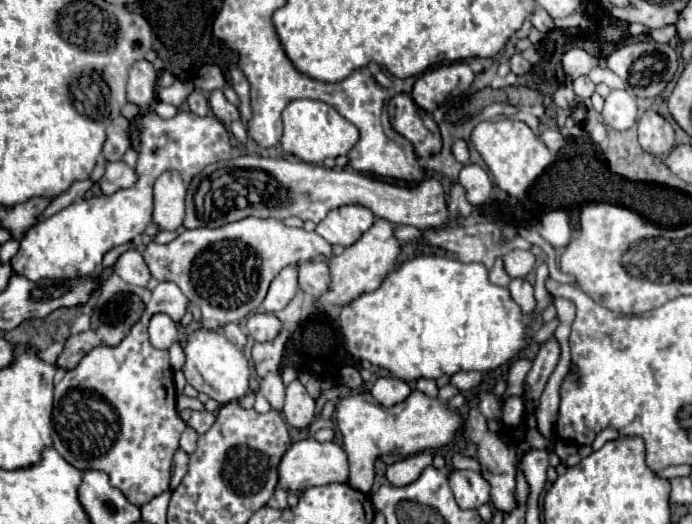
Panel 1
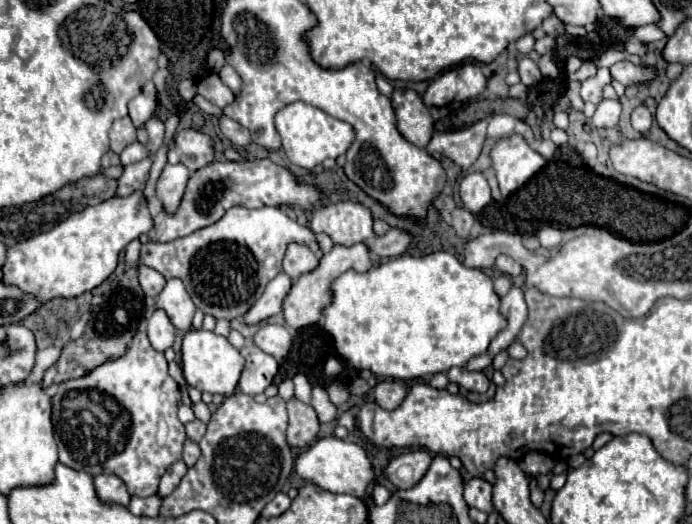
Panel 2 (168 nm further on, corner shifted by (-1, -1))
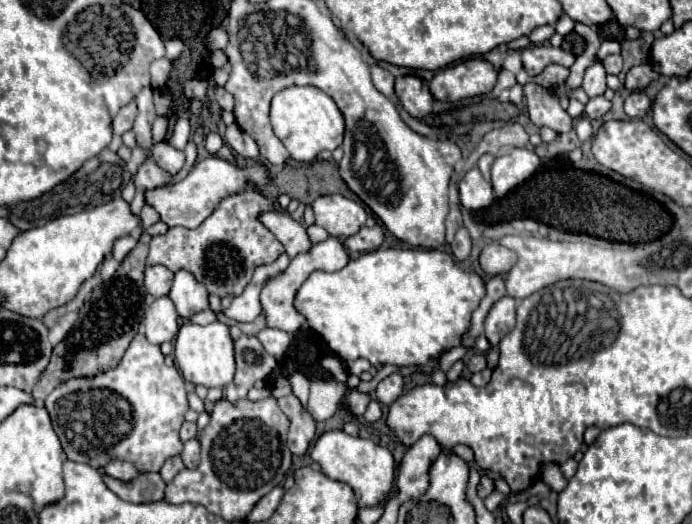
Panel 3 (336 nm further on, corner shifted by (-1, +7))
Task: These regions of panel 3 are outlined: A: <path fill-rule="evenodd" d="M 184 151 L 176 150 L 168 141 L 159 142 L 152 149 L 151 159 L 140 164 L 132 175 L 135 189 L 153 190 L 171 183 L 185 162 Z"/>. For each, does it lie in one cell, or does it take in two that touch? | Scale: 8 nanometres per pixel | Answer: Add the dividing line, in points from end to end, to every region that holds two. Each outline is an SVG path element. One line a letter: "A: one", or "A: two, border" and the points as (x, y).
A: two, border (151, 159), (165, 169), (172, 177)

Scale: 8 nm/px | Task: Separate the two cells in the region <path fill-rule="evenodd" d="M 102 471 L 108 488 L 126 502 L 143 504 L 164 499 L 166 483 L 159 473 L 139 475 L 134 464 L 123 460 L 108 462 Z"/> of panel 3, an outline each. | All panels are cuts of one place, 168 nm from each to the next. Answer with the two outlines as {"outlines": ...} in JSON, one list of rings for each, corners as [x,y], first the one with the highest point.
{"outlines":[[[[123,460],[108,462],[108,464],[104,465],[102,471],[107,476],[122,482],[129,482],[133,478],[136,478],[136,476],[139,476],[139,472],[134,467],[134,464]]],[[[105,473],[103,475],[108,488],[126,502],[143,504],[164,499],[166,483],[159,473],[139,475],[129,482],[116,480]]]]}

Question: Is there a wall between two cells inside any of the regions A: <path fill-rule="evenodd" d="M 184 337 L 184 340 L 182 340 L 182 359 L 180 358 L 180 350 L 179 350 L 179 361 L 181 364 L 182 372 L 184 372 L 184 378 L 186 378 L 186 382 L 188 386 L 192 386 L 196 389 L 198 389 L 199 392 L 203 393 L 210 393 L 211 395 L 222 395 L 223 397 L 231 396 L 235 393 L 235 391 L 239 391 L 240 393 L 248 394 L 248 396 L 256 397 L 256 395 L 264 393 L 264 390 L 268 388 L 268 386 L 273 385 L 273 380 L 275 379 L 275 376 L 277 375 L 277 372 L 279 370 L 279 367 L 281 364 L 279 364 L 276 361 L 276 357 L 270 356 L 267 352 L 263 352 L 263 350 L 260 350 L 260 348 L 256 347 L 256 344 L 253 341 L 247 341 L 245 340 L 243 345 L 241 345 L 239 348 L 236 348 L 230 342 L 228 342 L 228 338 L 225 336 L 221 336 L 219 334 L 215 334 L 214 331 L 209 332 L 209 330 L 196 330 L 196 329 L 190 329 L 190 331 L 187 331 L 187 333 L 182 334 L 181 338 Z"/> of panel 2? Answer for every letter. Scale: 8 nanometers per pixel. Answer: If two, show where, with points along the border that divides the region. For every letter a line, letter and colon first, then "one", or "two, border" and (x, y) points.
A: two, border (238, 348), (244, 363), (237, 382), (237, 390)

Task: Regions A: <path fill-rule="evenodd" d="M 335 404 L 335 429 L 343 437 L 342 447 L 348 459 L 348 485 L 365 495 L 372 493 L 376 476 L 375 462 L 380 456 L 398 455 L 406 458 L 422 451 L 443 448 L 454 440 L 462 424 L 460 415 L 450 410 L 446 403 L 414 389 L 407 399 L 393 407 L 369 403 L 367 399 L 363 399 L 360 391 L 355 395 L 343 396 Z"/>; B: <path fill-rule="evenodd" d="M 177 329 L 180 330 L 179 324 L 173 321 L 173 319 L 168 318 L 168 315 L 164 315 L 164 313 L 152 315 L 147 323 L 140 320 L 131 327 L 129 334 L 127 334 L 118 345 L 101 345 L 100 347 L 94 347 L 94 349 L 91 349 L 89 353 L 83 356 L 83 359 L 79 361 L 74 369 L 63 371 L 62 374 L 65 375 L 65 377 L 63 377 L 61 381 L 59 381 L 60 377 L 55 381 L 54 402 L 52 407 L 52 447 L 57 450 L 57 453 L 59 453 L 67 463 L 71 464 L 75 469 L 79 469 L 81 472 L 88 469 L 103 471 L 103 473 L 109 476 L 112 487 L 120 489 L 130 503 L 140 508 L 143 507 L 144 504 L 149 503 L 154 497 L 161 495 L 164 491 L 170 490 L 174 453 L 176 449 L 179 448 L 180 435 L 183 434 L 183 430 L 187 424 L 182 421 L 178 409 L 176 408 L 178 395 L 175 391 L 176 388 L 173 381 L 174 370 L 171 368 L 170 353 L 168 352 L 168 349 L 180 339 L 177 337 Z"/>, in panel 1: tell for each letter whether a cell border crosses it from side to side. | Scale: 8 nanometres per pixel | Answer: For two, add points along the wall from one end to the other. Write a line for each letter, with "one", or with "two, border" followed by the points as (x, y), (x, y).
A: one
B: two, border (147, 323), (149, 341), (156, 348), (167, 350)

